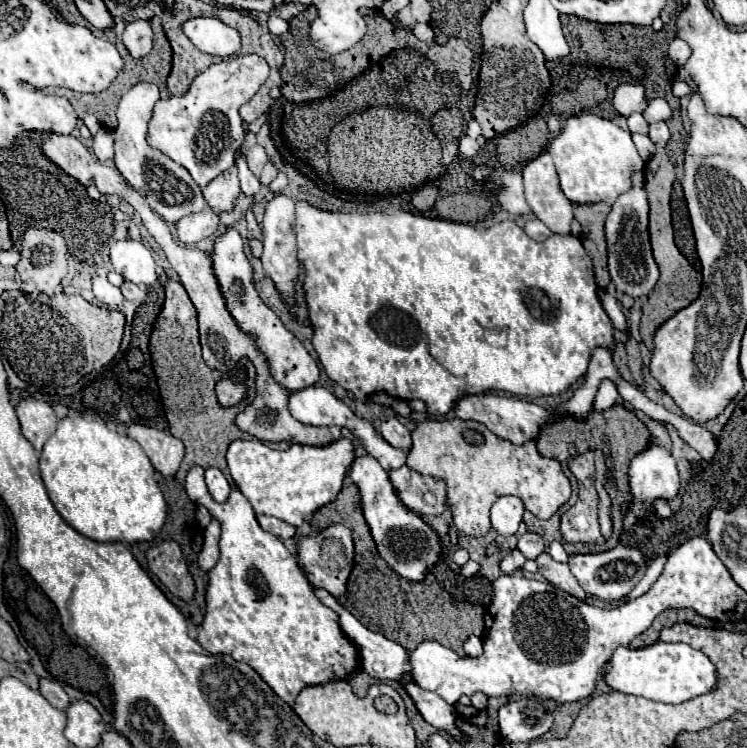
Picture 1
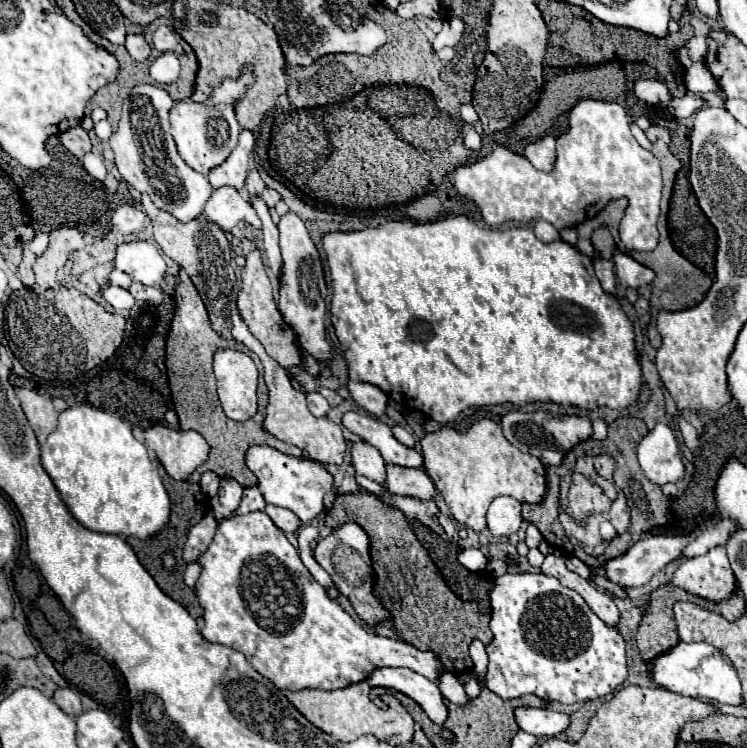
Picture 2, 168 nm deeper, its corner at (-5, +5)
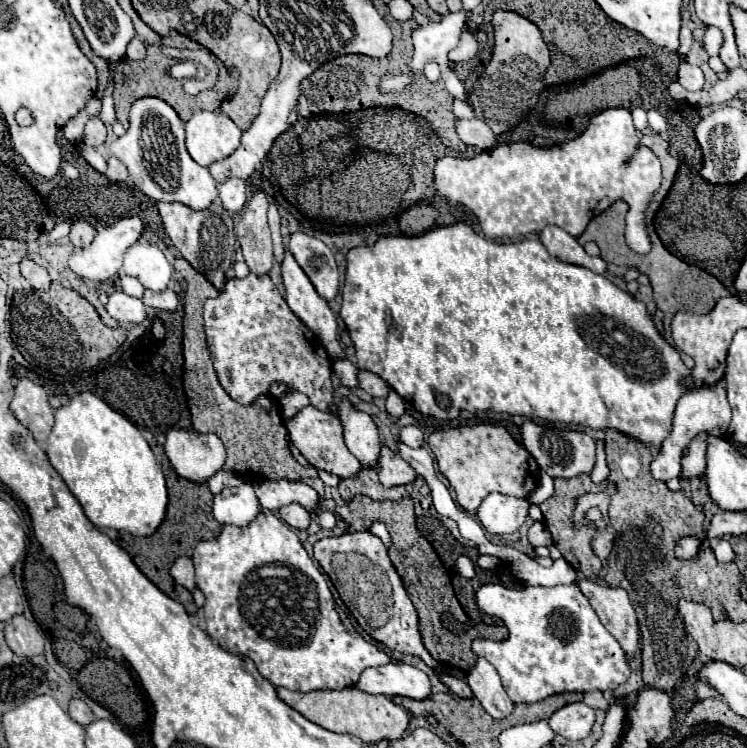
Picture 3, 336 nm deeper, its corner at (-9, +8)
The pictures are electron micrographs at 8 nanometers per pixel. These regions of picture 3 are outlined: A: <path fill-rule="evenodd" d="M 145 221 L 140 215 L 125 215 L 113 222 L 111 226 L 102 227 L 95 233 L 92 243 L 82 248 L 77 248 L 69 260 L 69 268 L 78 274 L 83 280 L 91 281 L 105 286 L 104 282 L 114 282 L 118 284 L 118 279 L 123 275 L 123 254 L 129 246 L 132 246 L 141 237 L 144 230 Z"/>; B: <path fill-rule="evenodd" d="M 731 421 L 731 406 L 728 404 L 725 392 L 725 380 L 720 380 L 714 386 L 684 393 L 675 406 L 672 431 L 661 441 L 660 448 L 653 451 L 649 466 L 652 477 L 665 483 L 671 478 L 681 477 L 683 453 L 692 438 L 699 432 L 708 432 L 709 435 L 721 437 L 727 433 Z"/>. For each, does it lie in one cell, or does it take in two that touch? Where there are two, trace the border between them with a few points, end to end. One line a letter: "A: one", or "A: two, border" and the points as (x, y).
A: one
B: one

